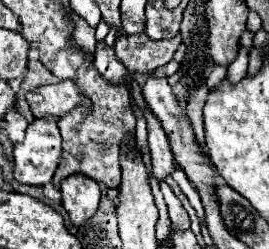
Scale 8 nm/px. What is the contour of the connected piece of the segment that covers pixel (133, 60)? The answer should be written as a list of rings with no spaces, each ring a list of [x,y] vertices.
[[[146,34],[118,36],[114,50],[118,60],[134,74],[152,74],[156,68],[166,66],[178,50],[182,36],[170,40],[150,40]]]

